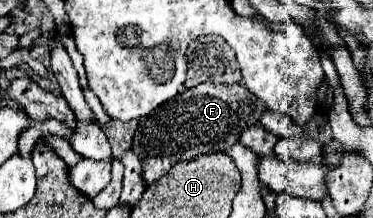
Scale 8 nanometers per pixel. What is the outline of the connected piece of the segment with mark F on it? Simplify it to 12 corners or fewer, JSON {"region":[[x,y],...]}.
{"region":[[245,85],[177,93],[139,119],[143,183],[225,151],[267,109]]}

